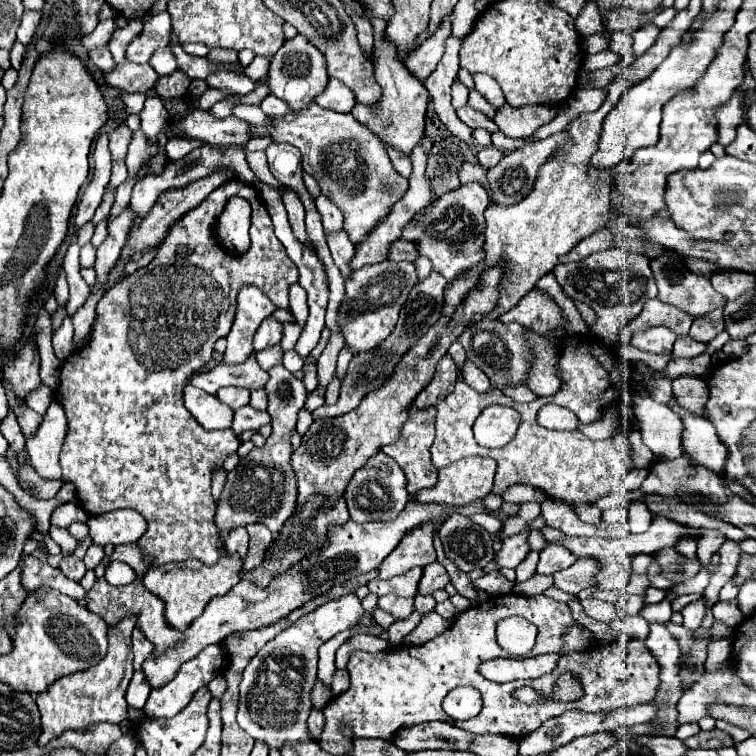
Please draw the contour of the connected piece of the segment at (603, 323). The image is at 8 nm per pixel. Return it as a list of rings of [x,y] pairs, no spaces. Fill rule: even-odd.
[[[617,247],[593,253],[579,263],[557,265],[553,273],[571,299],[589,305],[597,313],[597,323],[591,331],[609,345],[619,343],[619,329],[641,313],[643,301],[657,297],[657,285],[649,259],[641,253],[629,253]]]

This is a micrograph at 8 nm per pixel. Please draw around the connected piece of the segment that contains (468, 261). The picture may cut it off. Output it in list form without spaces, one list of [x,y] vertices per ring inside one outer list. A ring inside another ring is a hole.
[[[467,183],[467,185],[461,185],[459,189],[453,189],[453,191],[447,191],[445,195],[441,195],[429,209],[417,213],[405,227],[403,227],[403,239],[405,241],[411,241],[417,245],[417,253],[427,257],[431,263],[433,263],[433,269],[437,273],[441,273],[447,281],[451,281],[459,271],[465,271],[465,269],[471,269],[473,265],[481,263],[485,259],[485,251],[483,251],[483,245],[485,245],[485,217],[483,217],[483,211],[489,207],[489,193],[485,191],[485,187],[481,187],[479,183]]]

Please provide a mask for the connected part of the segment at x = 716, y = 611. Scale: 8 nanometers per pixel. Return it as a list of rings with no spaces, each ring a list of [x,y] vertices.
[[[717,601],[711,611],[713,611],[713,615],[717,619],[721,619],[723,623],[727,623],[731,627],[737,627],[743,621],[741,611],[739,611],[739,607],[737,607],[735,601]]]

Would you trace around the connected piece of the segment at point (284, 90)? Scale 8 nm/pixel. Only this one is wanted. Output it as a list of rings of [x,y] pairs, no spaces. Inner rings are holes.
[[[297,35],[295,39],[285,41],[283,47],[273,55],[265,85],[271,89],[275,97],[283,99],[291,109],[301,109],[307,107],[327,87],[327,83],[329,75],[321,51],[315,45],[311,45],[303,35]]]

